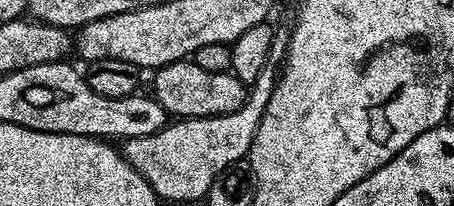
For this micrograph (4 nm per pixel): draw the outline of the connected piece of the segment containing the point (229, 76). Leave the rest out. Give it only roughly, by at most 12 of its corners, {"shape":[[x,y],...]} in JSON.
{"shape":[[191,59],[156,69],[155,101],[175,119],[240,109],[248,86]]}

